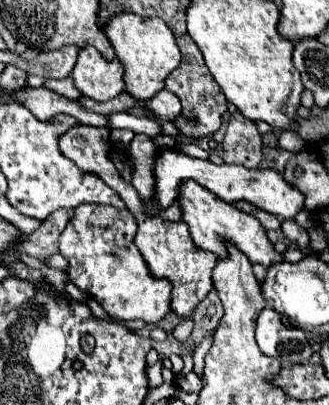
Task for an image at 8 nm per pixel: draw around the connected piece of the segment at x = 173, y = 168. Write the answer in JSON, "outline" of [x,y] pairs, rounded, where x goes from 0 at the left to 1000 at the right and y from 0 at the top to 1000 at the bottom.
{"outline":[[[486,363],[480,378],[468,383],[468,501],[486,516],[511,516],[547,477],[547,457],[571,442],[596,447],[620,467],[644,472],[687,501],[723,501],[723,496],[754,496],[778,506],[784,516],[802,516],[827,531],[851,531],[863,541],[900,536],[924,516],[924,481],[900,472],[888,457],[863,447],[863,437],[833,422],[833,417],[742,417],[729,407],[650,407],[644,398],[614,398],[559,383],[541,363]]]}

